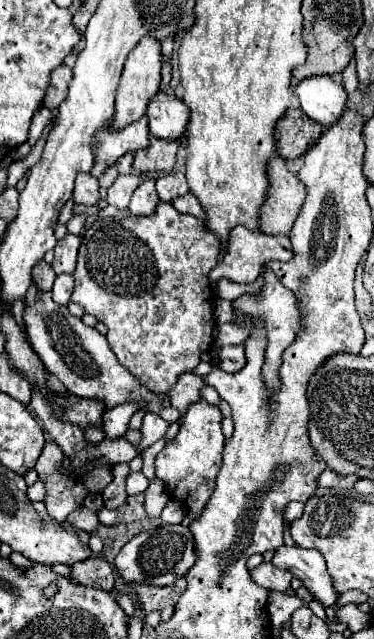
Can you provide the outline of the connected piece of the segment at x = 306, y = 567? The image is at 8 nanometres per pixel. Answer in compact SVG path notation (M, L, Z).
M279 546L271 560L277 568L291 572L295 578L303 580L303 584L315 594L319 602L325 606L333 606L337 600L337 592L331 586L331 578L325 570L325 560L319 550L305 550L299 546Z

